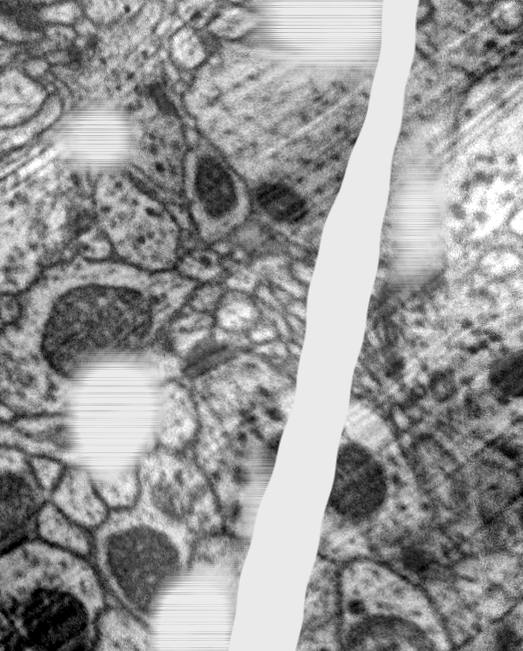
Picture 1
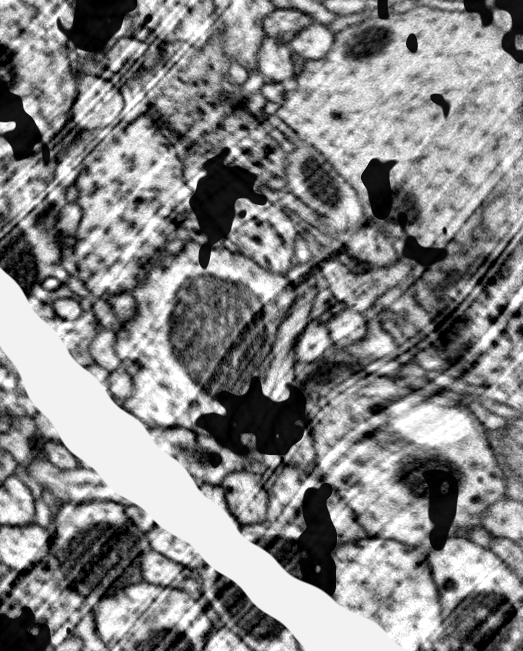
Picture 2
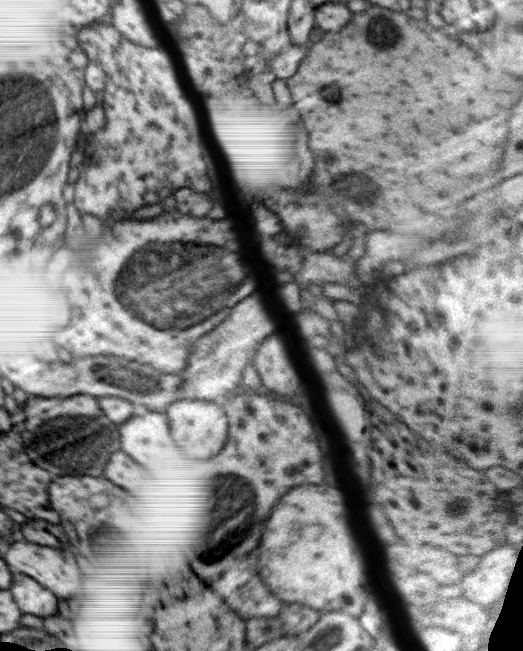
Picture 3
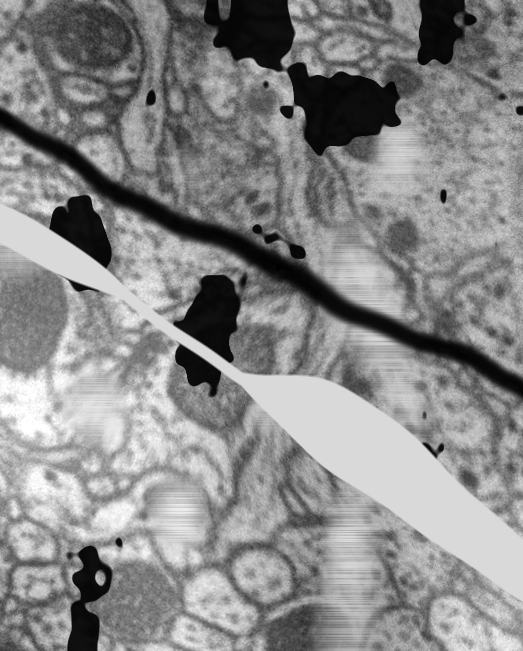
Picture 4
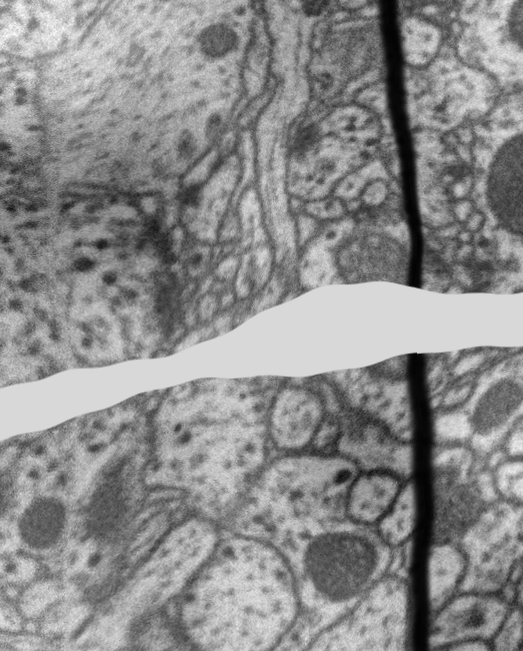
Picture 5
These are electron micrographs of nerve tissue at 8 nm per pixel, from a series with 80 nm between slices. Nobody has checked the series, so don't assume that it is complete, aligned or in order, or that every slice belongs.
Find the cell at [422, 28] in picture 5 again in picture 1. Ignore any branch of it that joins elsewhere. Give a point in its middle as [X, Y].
[13, 100]

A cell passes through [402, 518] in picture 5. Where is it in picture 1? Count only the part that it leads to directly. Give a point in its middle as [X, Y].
[75, 495]

